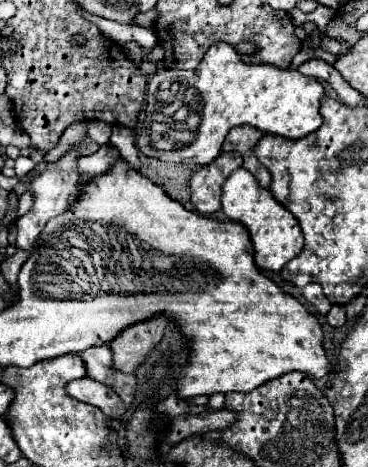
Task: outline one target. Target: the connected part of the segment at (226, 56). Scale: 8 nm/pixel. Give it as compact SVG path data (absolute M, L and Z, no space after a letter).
M214 43L194 71L160 69L148 85L148 109L154 107L156 91L162 81L178 81L196 89L196 93L200 95L200 123L190 145L178 145L166 151L156 149L150 131L140 131L136 141L140 153L146 157L156 157L160 161L210 165L220 155L228 131L240 125L250 125L262 133L278 135L284 139L302 139L322 125L318 109L324 89L314 77L306 77L298 71L278 69L272 65L248 65L228 43Z

